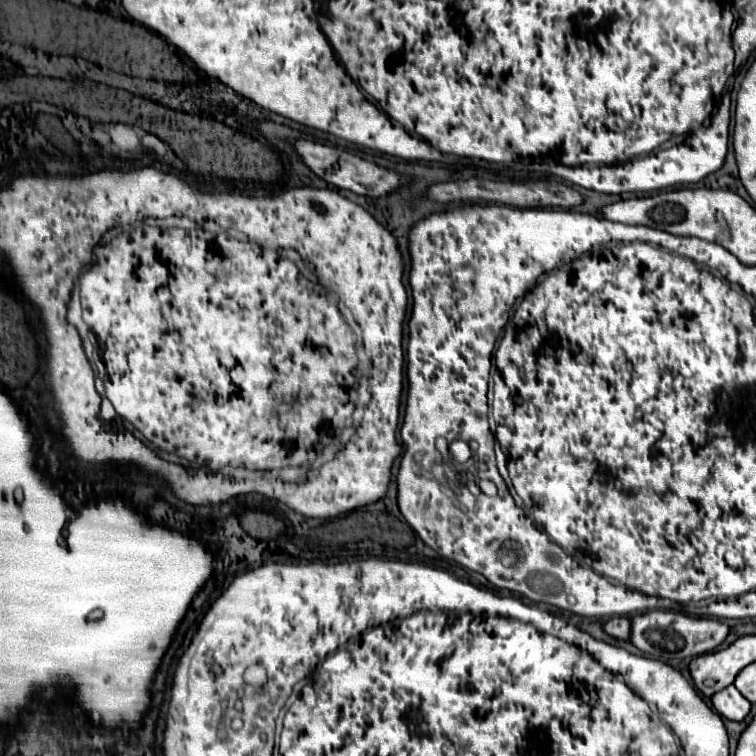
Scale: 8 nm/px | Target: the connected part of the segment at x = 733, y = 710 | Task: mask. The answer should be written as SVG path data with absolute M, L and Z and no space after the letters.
M733 685L715 693L711 697L711 701L713 701L715 711L729 721L743 721L749 715L749 709L751 709L751 703L745 697L741 697L739 691Z

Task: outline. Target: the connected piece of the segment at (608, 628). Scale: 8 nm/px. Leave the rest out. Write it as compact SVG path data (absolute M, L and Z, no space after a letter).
M611 617L603 623L603 631L615 639L627 639L629 619L627 617Z

